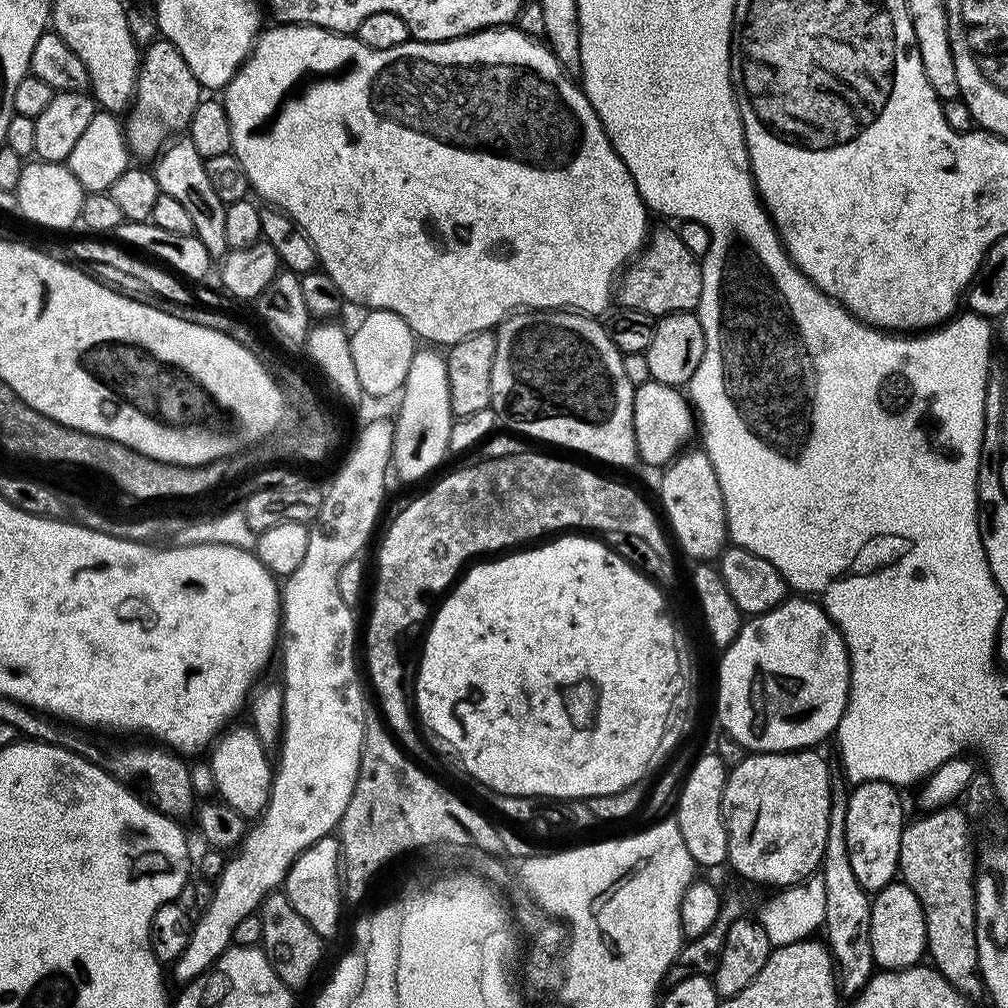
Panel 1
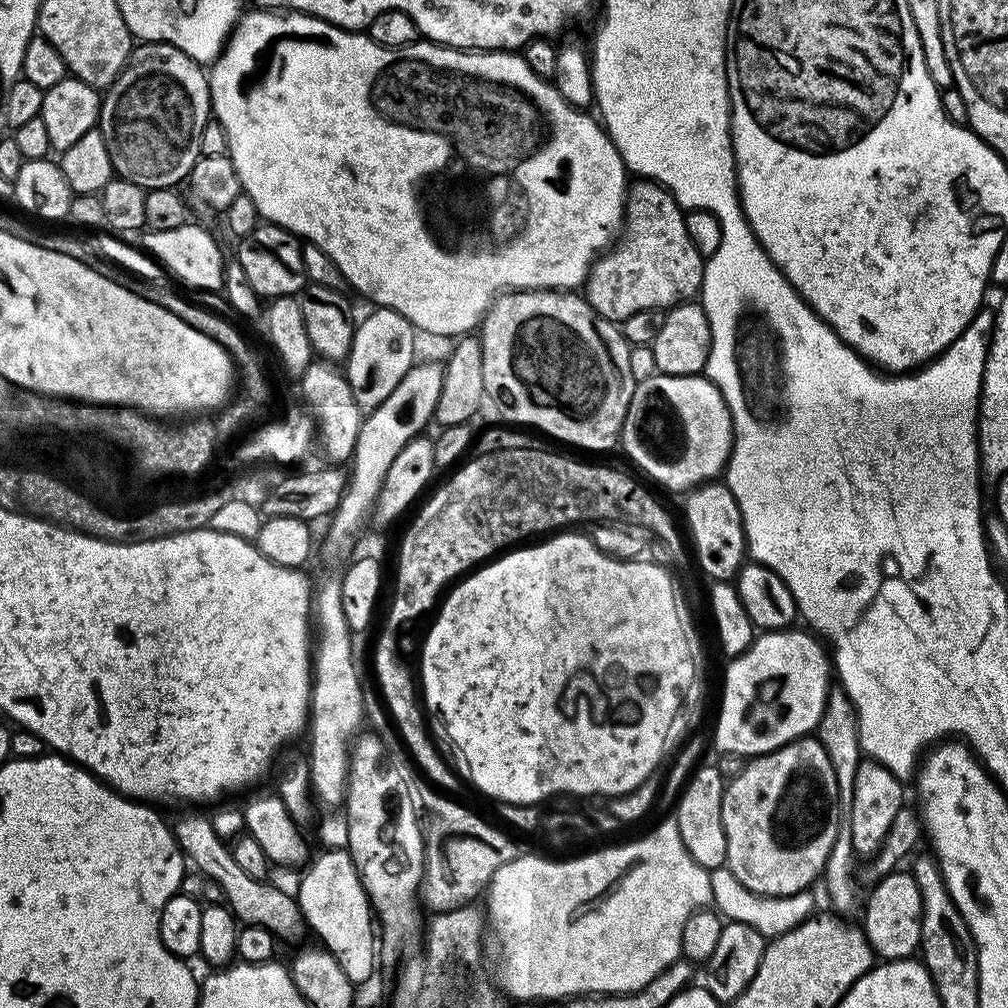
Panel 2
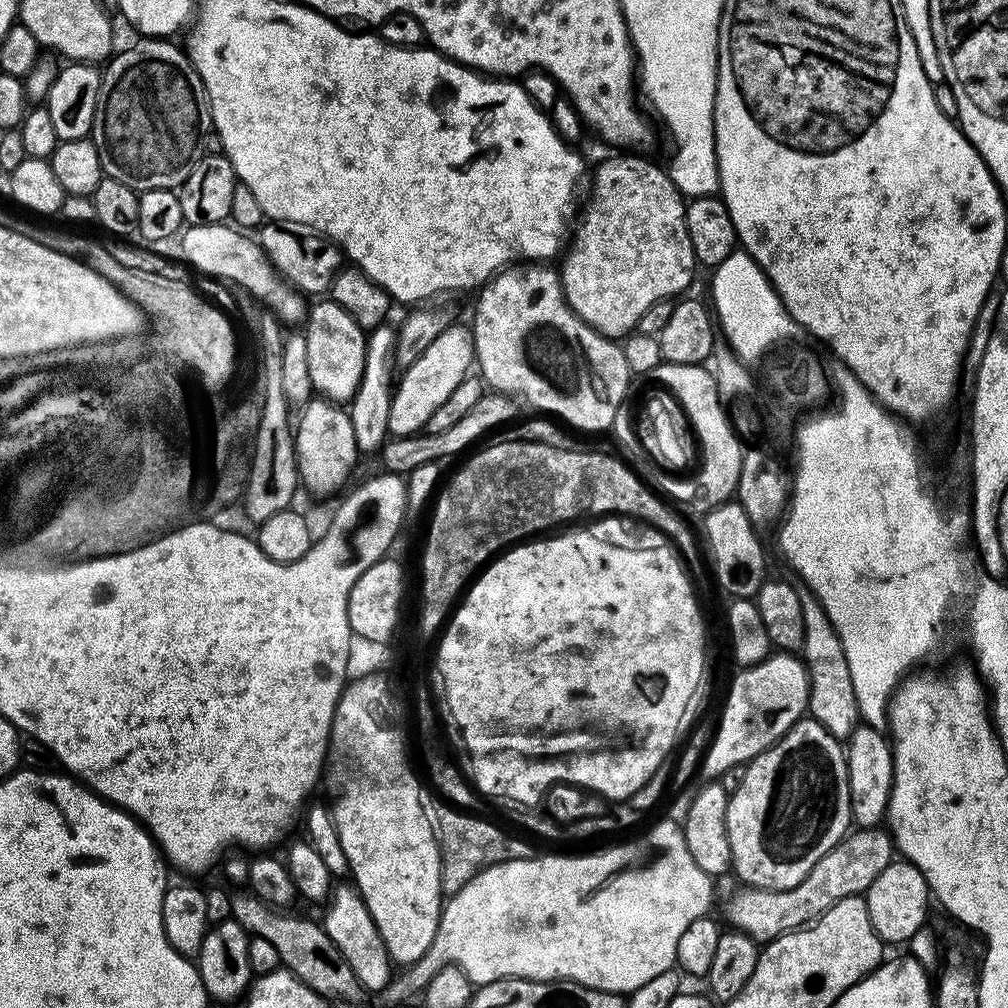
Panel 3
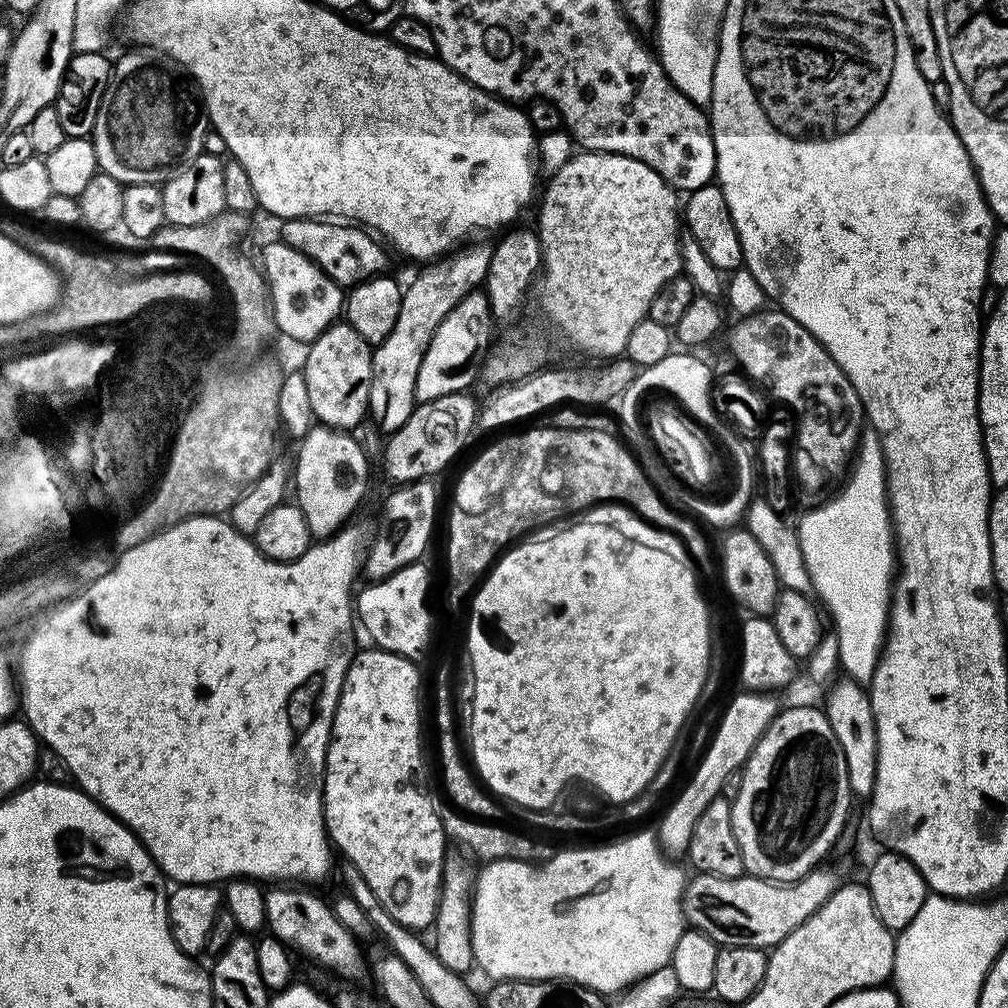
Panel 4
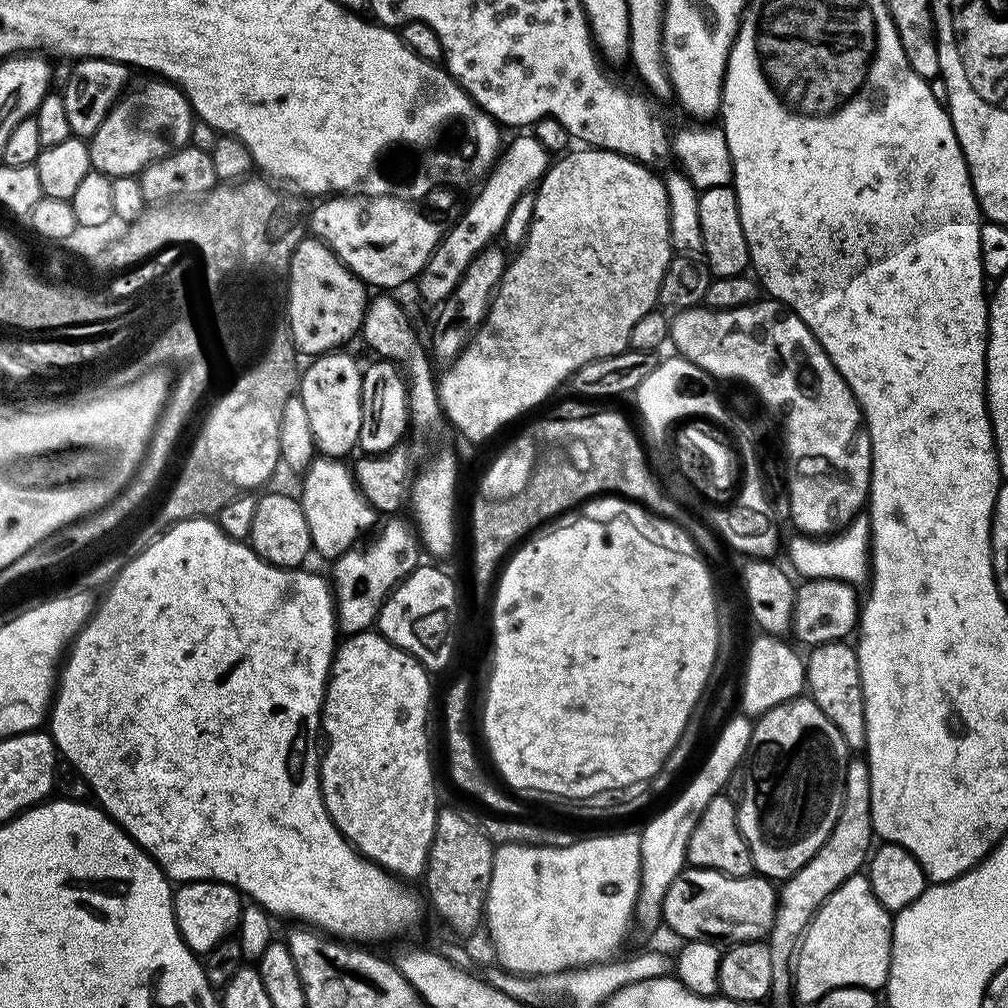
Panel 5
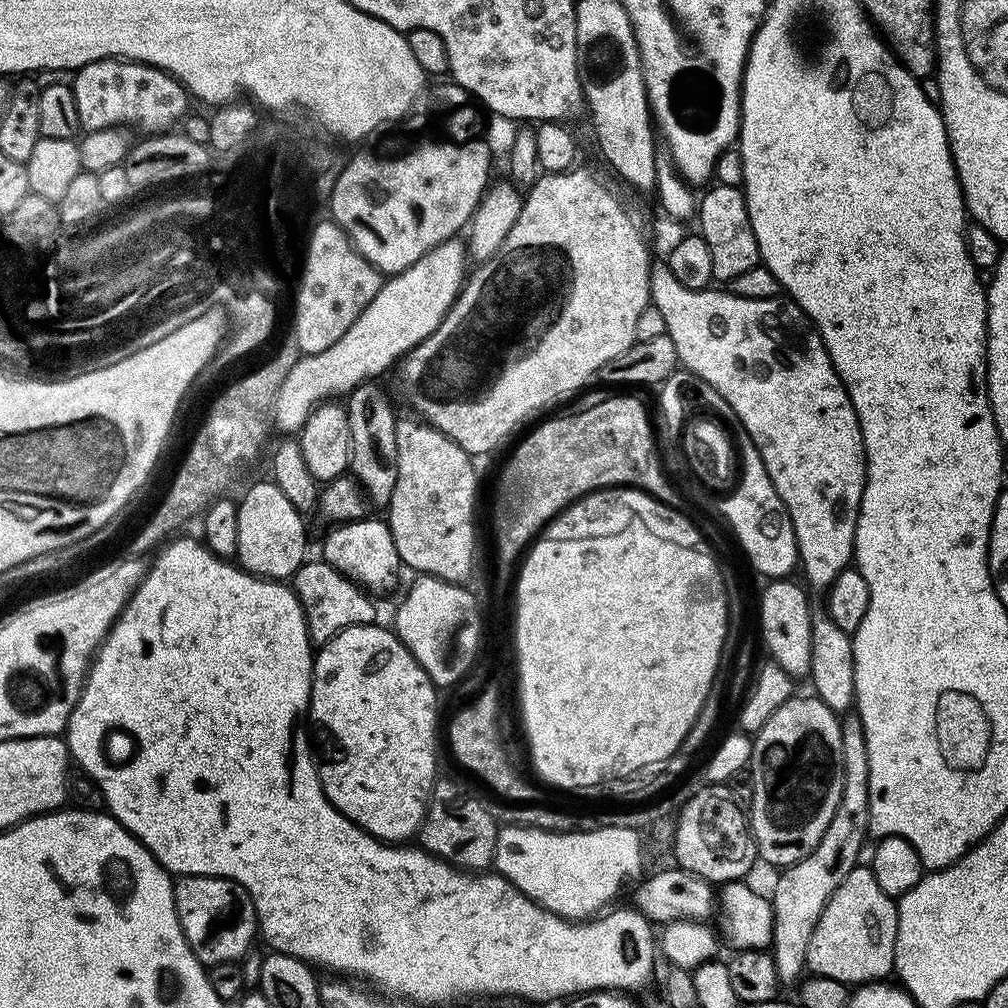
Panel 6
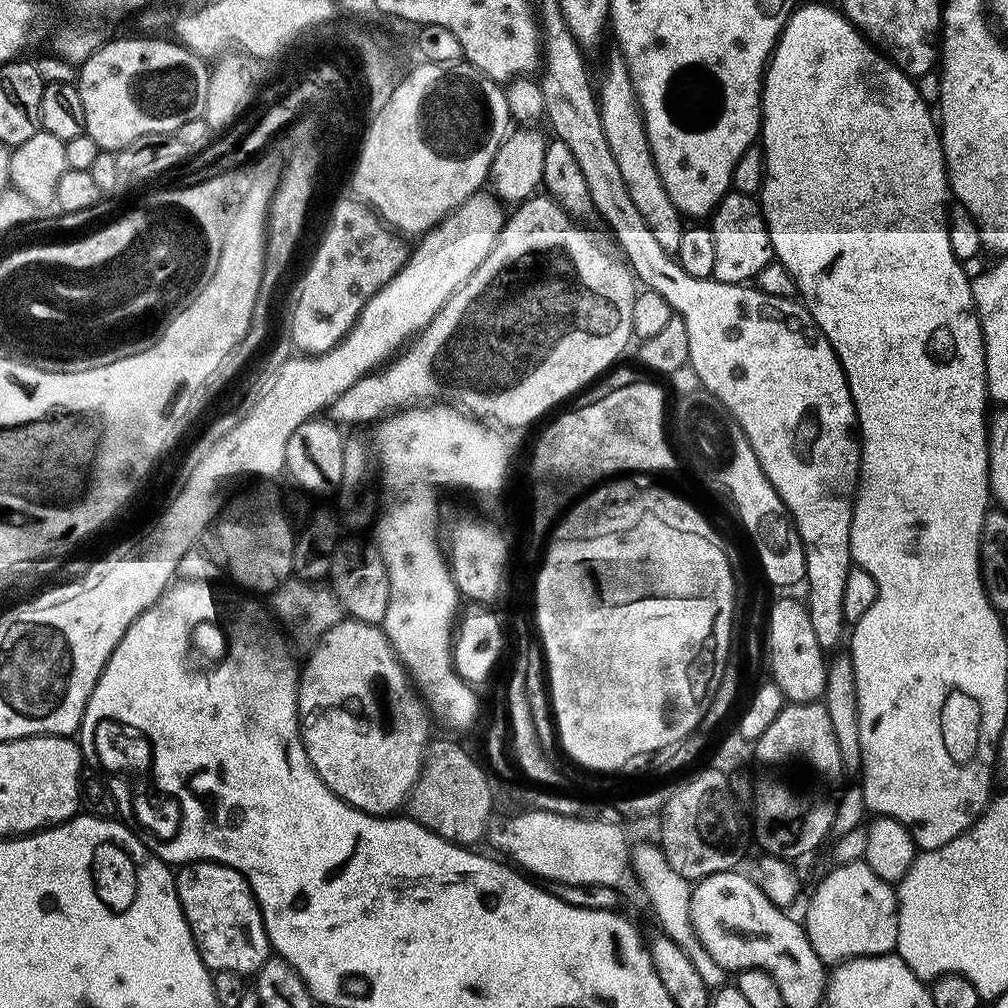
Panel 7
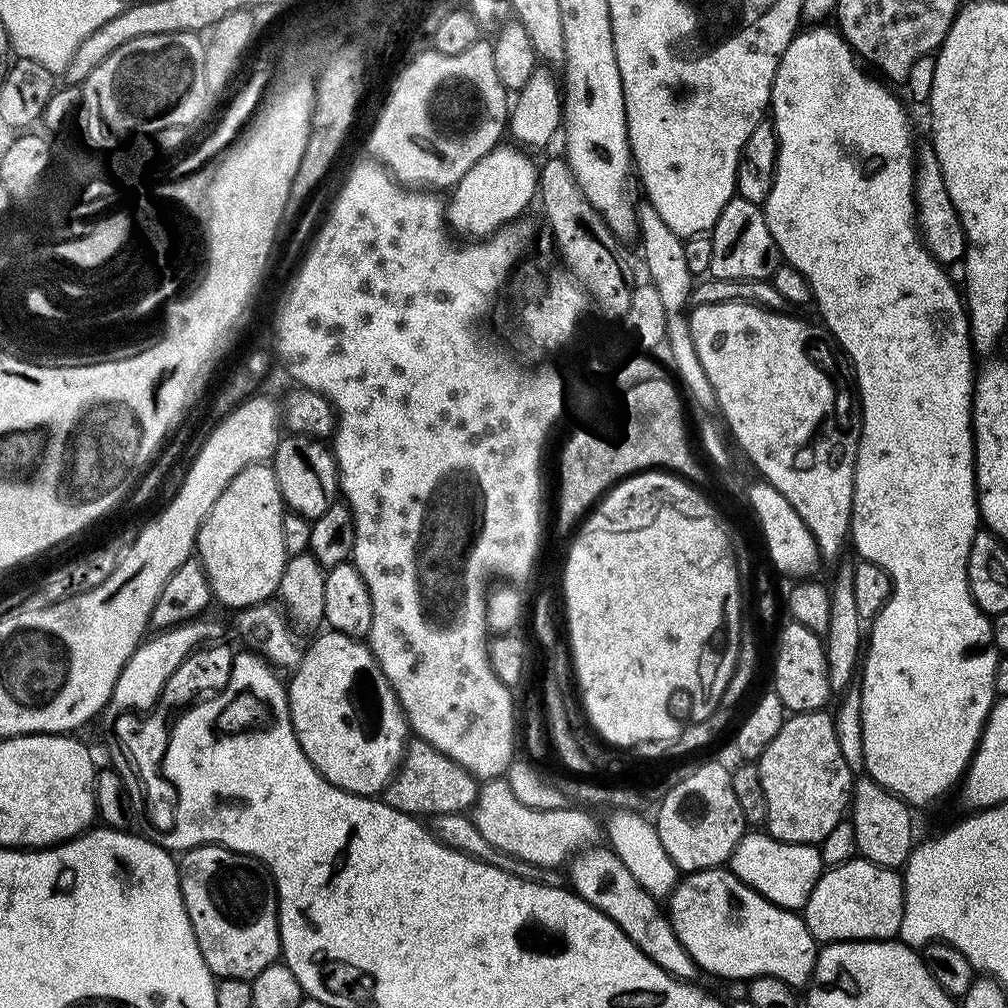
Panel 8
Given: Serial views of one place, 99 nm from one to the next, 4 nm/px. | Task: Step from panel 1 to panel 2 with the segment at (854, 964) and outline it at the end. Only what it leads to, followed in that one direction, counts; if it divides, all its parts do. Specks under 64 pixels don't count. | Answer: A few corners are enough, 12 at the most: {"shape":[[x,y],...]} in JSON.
{"shape":[[844,689],[828,693],[816,739],[834,766],[838,835],[822,873],[837,913],[858,900],[850,807],[862,753]]}

